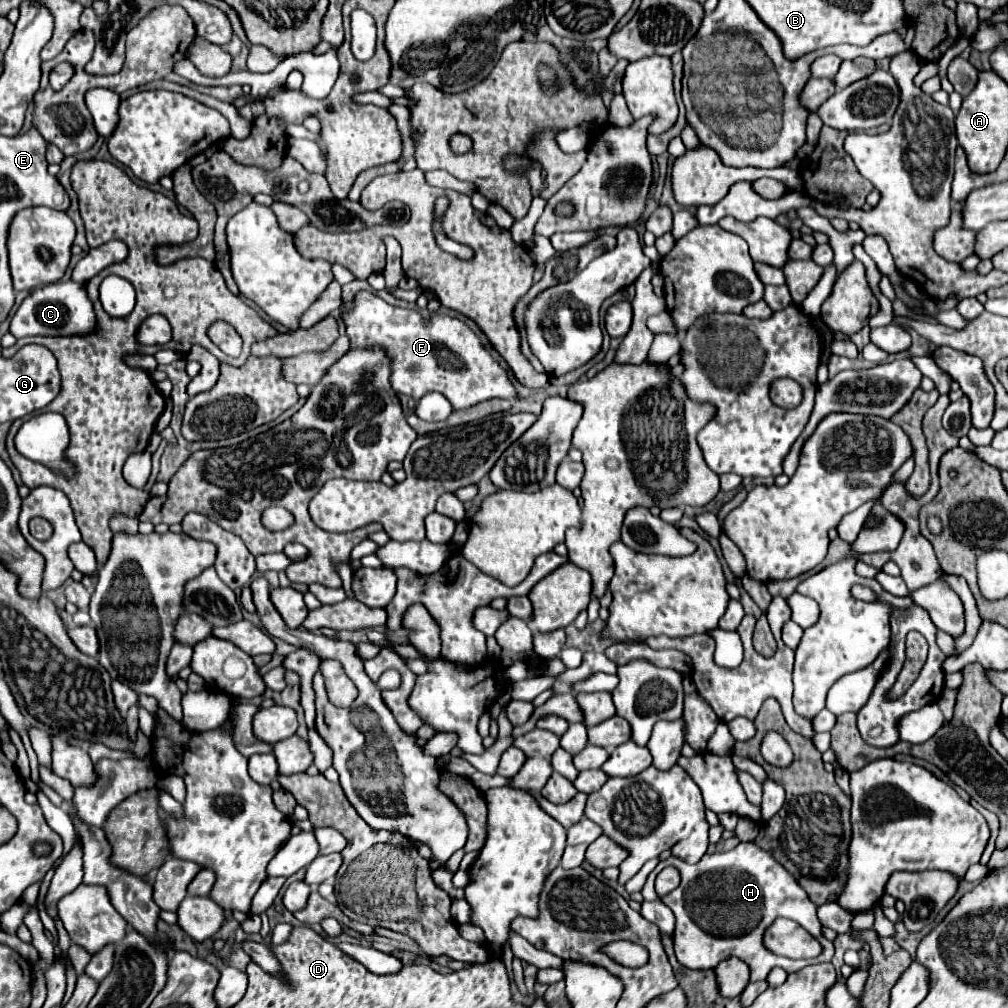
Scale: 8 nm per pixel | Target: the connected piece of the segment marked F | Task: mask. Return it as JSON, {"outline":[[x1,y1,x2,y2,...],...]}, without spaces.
{"outline":[[361,291,355,297,355,307,343,315,351,347,383,345,393,359,391,383,395,393,421,399,425,393,443,393,455,409,467,409,487,399,517,401,515,385,509,373,483,347,479,335,463,321,433,313,425,319,415,309,393,307,381,297]]}

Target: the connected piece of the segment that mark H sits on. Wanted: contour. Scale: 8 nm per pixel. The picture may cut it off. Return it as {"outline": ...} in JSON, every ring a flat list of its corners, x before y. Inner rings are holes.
{"outline":[[751,841,749,843,739,843,735,849,731,849,727,853,705,855,695,865,689,865,689,863,685,863,685,861,671,855,669,859,661,861,655,867,655,871,647,877,647,883,643,885,643,891,641,891,645,901,653,901,657,897,653,881,655,881,655,875,667,865,677,867,679,873,681,873,681,885,675,891,671,891,669,895,665,895,663,903,675,913,675,919,677,919,677,929,673,933,675,953,677,953,679,963,683,963,685,967,689,967,689,969,713,969,725,957,739,957,741,961,745,961,749,965,751,981,761,981,761,979,767,979,767,975,769,975,769,971,773,967,783,967,785,971,789,969,787,973,795,973,795,971,799,971,799,969,803,969,807,965,831,961,835,949,833,949,833,943,827,941,823,937,823,933,821,933,821,923,817,919,817,905,809,899,809,895,803,891,803,887,799,887,799,883,795,883,795,877,791,873,787,873,787,869,781,867,781,863,771,859,771,855,767,855,767,851,759,849,755,843,751,843],[777,917,793,919,803,929,809,929,811,935,823,945,823,953,819,957,815,957,815,959,793,961,793,959,785,959,785,957,779,957,779,955,773,955,771,951,767,951,763,947,763,933]]}

